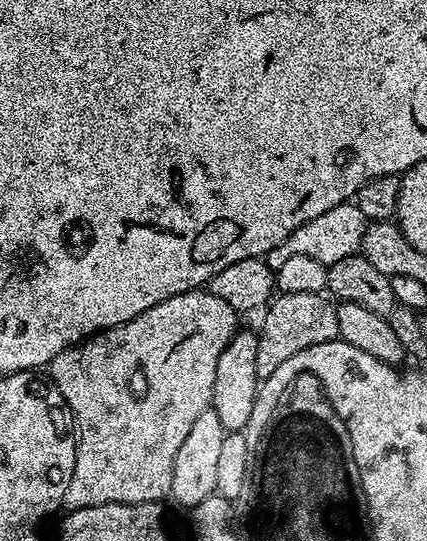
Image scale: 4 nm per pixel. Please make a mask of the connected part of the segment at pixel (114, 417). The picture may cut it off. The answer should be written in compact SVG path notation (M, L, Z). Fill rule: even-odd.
M207 288L191 289L185 293L174 295L146 311L142 311L142 315L138 315L126 323L115 325L109 329L101 329L99 333L94 333L91 337L85 337L80 344L63 349L54 360L48 362L46 366L47 376L52 384L58 387L64 404L72 412L76 430L74 475L70 479L70 487L66 487L66 495L64 496L64 505L69 510L98 507L110 503L137 505L147 501L163 502L171 494L174 455L178 455L178 447L182 447L182 442L186 440L186 434L190 431L190 427L194 427L198 415L202 415L202 411L206 411L211 406L212 392L214 391L214 371L218 371L218 359L238 332L236 317L238 317L238 310L230 307L230 303L218 299L218 295L209 293Z

